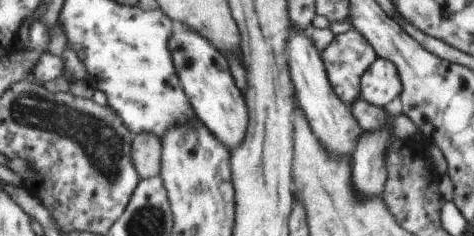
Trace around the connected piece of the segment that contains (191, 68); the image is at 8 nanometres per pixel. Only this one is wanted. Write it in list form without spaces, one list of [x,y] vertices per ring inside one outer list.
[[[174,21],[171,39],[172,58],[179,73],[181,85],[191,101],[195,114],[212,130],[228,149],[236,149],[247,139],[248,126],[251,121],[247,98],[236,85],[231,65],[218,48],[182,22]]]

